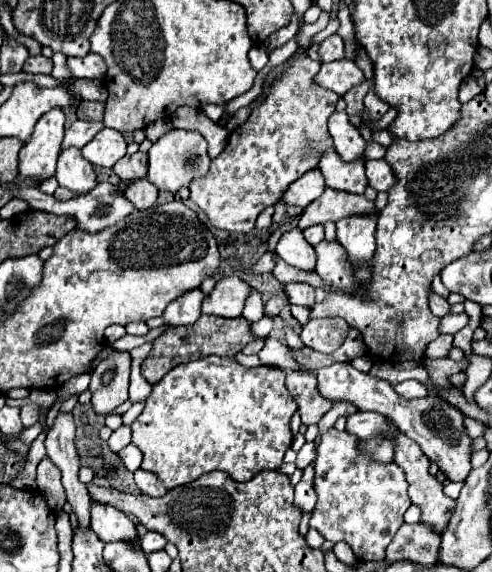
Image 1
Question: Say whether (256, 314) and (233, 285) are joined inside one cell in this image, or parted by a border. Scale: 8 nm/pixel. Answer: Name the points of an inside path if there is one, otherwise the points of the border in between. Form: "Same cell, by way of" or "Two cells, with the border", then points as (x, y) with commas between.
Two cells, with the border (242, 315), (246, 297), (249, 295), (250, 292), (250, 287)

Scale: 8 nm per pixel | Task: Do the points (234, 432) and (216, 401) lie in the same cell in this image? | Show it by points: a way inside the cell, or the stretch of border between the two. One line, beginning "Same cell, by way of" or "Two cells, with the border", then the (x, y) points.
Same cell, by way of (230, 431)

